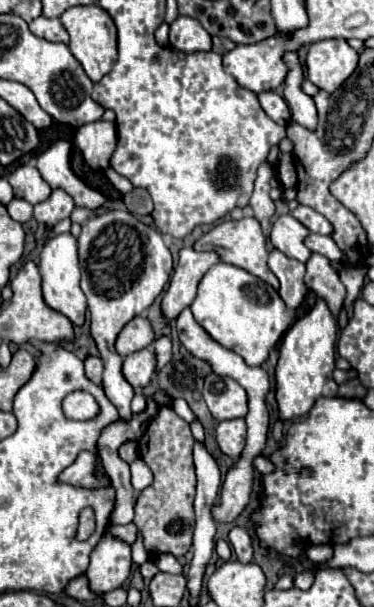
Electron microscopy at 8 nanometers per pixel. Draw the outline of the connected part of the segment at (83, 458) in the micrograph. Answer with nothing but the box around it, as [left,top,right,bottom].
[61,452,101,488]

